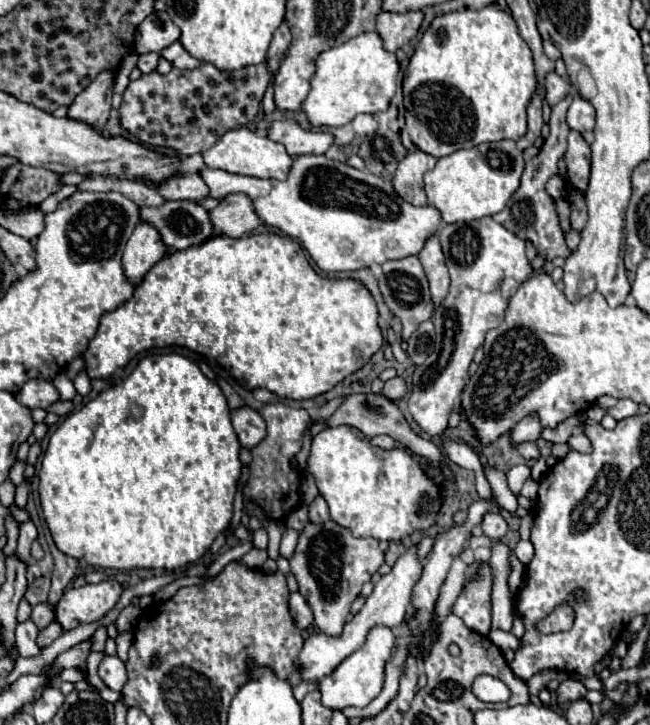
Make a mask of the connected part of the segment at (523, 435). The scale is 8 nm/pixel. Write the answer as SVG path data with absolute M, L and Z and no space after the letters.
M527 415L517 423L517 427L511 431L511 445L517 447L525 441L535 441L541 433L541 423L537 423L537 415Z

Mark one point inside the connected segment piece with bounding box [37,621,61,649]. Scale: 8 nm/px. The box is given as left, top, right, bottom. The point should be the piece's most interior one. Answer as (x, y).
(48, 635)

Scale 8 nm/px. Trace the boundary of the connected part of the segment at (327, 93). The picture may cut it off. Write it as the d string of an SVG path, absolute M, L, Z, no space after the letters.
M363 33L349 41L325 49L315 59L315 75L301 109L313 127L343 127L359 113L379 113L389 107L395 95L399 65L393 53L385 51L377 33Z

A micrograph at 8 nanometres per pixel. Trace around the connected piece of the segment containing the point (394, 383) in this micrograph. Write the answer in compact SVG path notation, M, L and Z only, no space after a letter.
M393 377L393 379L385 381L383 395L385 395L385 397L389 397L391 401L399 401L401 397L405 397L405 395L407 395L407 385L405 385L405 379L403 379L403 377Z

